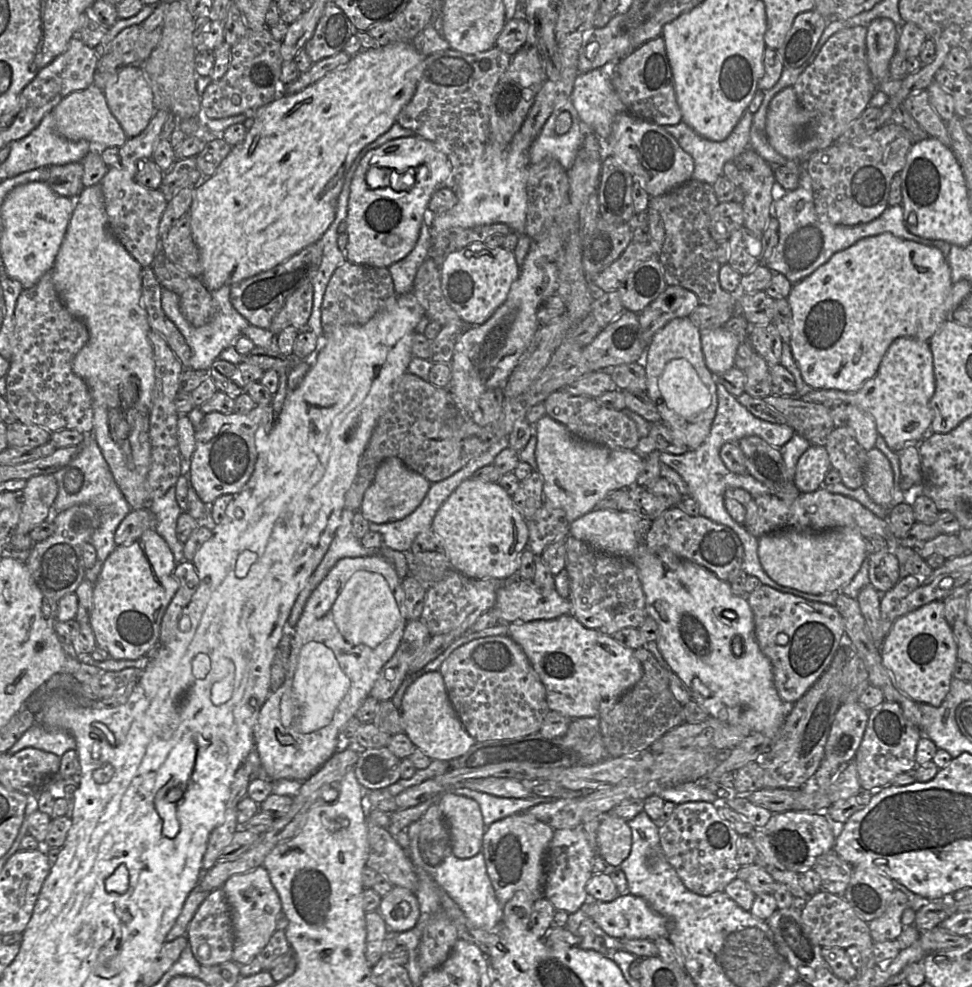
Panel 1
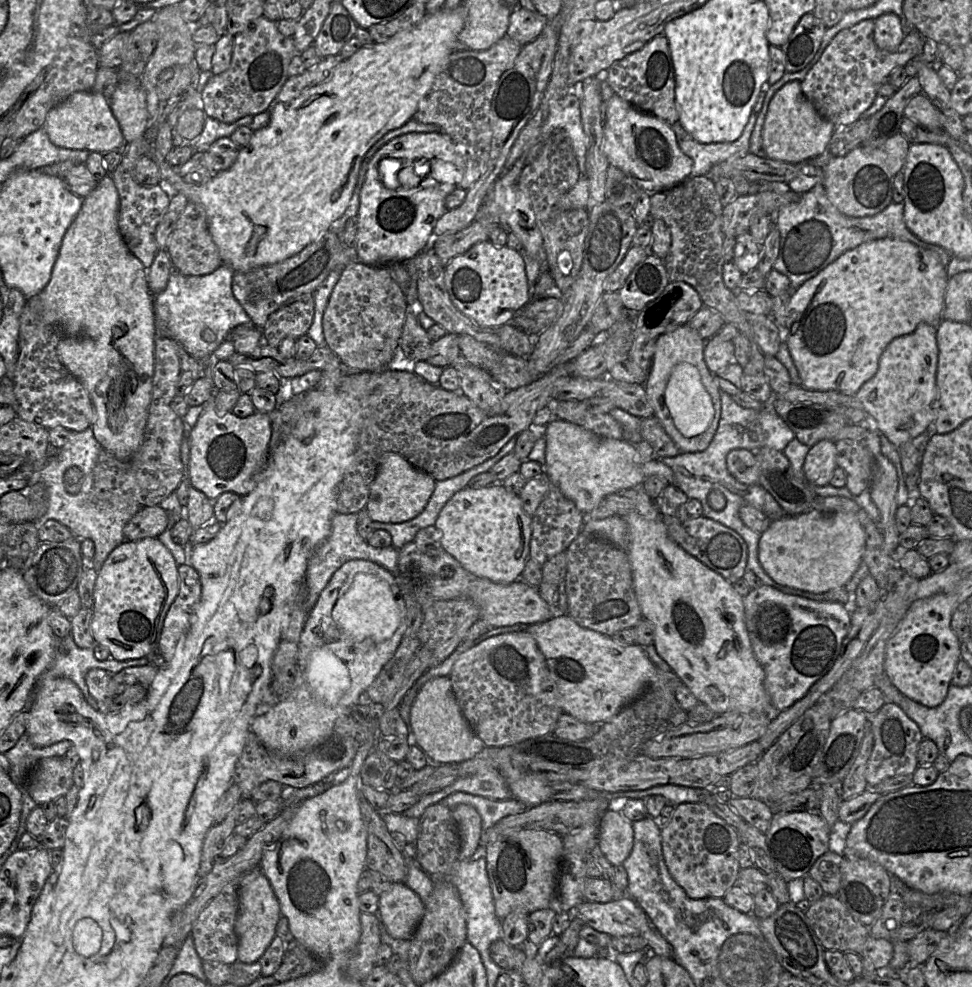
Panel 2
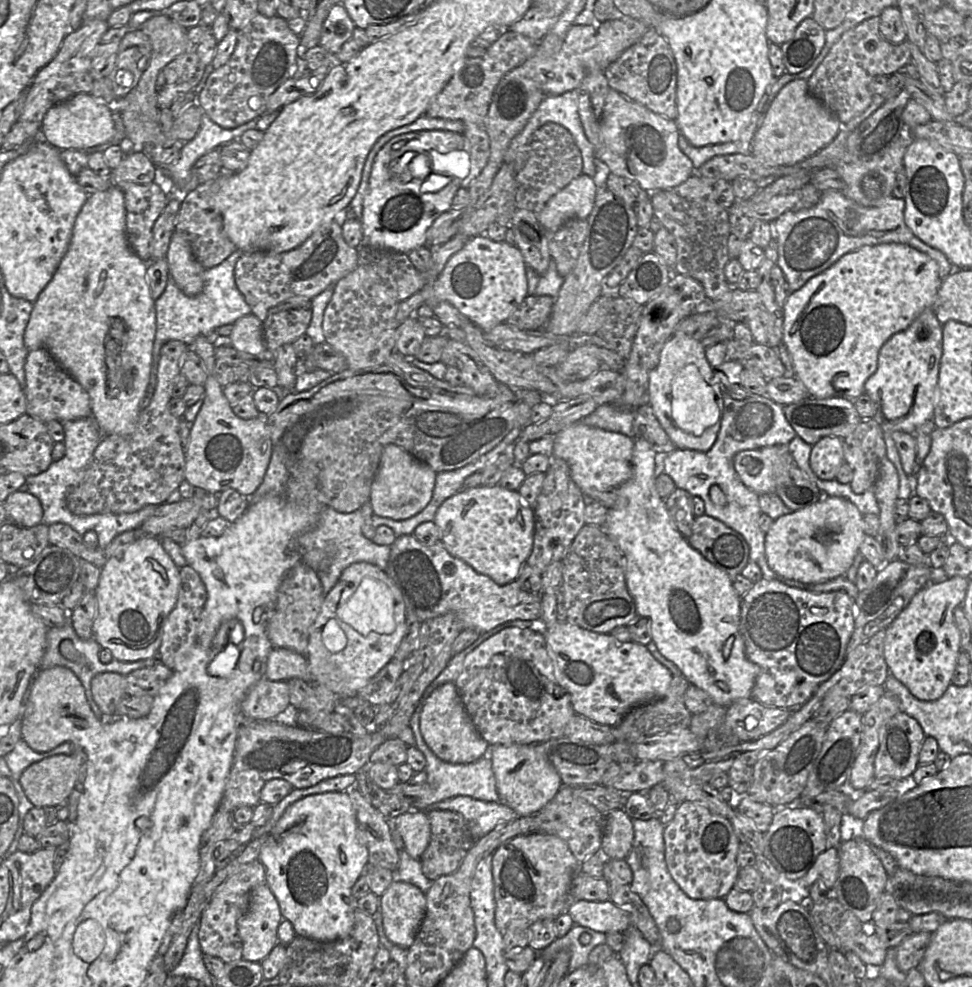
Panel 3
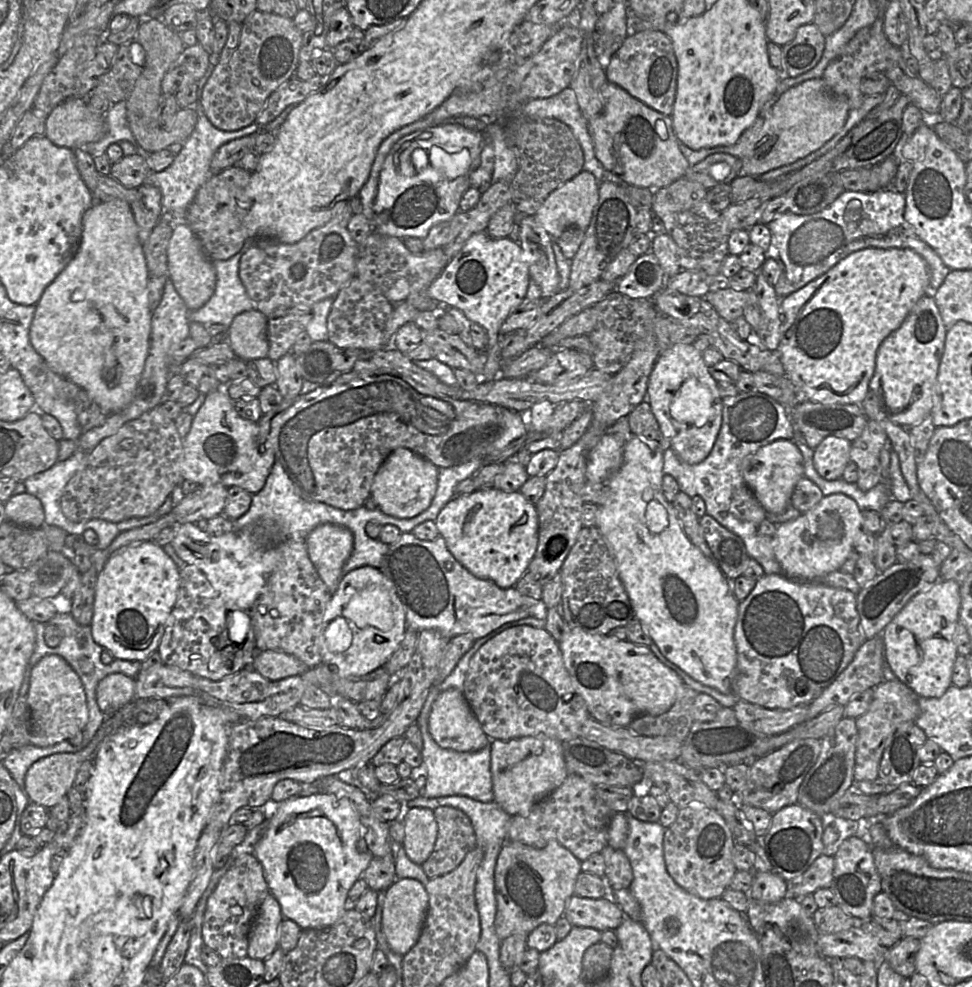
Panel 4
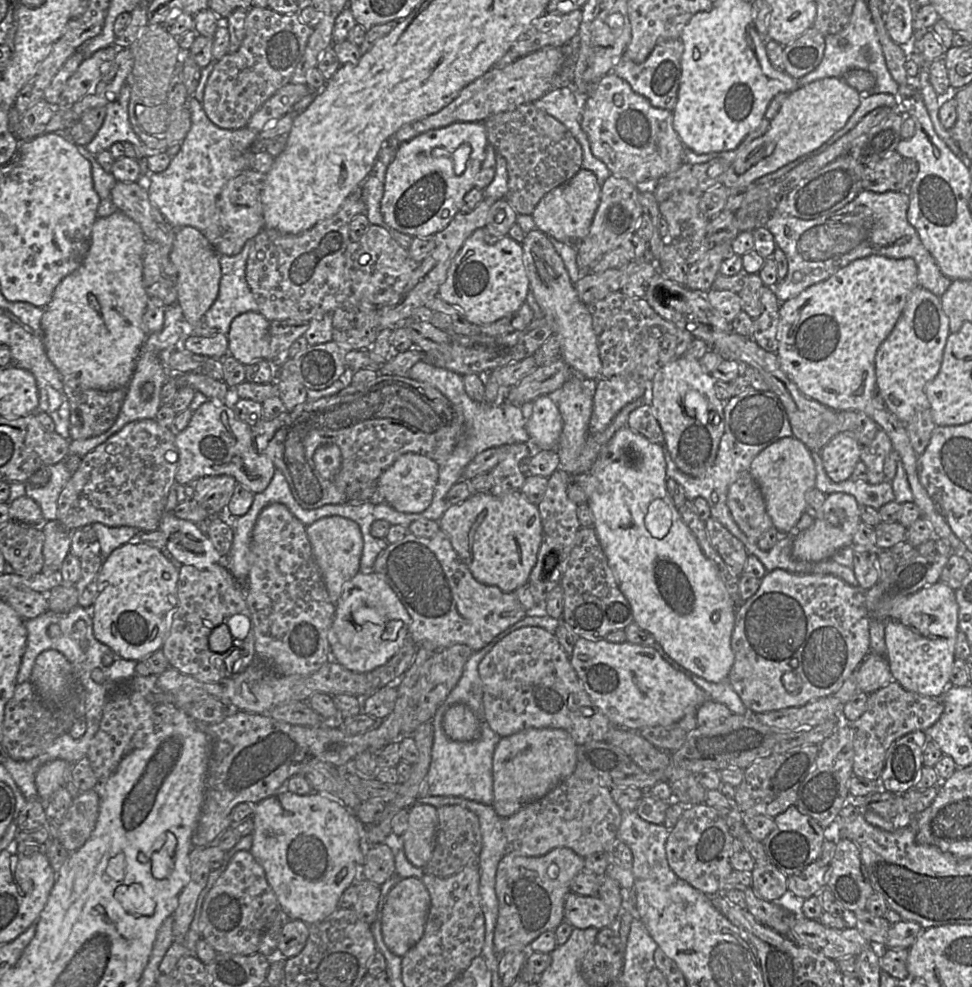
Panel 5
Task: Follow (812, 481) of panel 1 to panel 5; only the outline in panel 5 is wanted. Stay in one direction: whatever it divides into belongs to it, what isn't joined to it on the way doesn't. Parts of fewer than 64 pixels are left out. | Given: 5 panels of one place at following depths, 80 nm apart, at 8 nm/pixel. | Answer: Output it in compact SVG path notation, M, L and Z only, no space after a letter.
M840 433L821 449L823 467L833 482L840 483L850 479L860 461L861 448L855 438Z

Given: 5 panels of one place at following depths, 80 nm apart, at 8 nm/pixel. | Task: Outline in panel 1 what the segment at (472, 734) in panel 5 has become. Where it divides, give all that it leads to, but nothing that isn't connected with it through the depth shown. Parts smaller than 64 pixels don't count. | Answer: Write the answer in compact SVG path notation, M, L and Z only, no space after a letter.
M439 671L419 676L405 691L400 708L403 732L415 747L432 760L452 760L465 753L477 742L464 728L455 711Z

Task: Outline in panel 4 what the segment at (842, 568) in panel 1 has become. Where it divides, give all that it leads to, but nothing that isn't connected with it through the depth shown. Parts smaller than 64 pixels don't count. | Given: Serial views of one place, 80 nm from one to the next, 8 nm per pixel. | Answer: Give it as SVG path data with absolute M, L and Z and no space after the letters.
M841 493L824 496L795 520L777 525L773 536L775 558L790 581L818 579L840 570L854 550L854 541L861 531L861 510L852 498Z

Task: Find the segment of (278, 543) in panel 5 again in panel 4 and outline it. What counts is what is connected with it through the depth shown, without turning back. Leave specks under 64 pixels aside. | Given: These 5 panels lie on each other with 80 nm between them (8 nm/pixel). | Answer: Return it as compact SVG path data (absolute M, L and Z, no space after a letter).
M287 539L268 546L262 555L266 584L248 616L257 651L277 650L293 655L310 669L321 664L320 631L330 592L307 553L305 541Z

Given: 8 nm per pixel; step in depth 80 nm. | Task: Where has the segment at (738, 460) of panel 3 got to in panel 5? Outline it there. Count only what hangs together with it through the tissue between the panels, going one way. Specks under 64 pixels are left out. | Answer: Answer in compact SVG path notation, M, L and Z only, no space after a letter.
M793 436L782 438L753 459L749 472L762 492L774 527L782 536L794 536L796 525L806 511L806 493L815 487L816 470L811 451Z

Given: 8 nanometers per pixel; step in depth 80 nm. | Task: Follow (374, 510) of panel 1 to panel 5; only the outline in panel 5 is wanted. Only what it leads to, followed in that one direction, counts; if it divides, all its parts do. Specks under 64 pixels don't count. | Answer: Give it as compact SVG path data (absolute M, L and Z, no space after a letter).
M408 452L401 455L376 482L376 490L387 504L398 512L421 513L431 504L438 481L437 462L421 454Z

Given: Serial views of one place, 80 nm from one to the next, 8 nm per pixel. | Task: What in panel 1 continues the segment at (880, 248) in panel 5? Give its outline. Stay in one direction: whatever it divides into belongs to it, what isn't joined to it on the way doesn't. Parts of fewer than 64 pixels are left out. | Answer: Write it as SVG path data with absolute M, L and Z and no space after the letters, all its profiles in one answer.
M805 166L801 167L799 186L795 190L787 191L780 199L773 201L771 210L772 216L775 216L779 223L779 240L766 261L765 267L772 272L783 274L792 285L812 274L835 253L849 248L861 239L885 232L902 239L937 247L946 258L951 251L952 245L944 240L921 238L910 233L904 224L902 205L888 206L878 218L855 226L835 225L821 221L815 211L812 180Z

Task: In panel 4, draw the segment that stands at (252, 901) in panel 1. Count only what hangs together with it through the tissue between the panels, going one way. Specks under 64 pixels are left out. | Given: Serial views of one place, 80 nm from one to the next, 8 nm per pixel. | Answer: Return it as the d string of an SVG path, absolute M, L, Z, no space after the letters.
M269 893L259 906L248 933L247 956L265 960L278 948L278 929L284 919L276 898Z

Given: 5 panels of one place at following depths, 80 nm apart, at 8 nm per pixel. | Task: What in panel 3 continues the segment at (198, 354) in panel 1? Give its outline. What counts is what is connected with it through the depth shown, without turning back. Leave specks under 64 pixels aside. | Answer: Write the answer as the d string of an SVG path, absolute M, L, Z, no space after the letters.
M236 250L219 265L203 272L203 290L200 294L189 297L185 295L169 275L163 294L154 301L156 312L156 334L152 350L152 366L148 386L147 400L152 396L157 378L157 367L162 346L171 340L182 341L191 346L199 335L213 337L214 331L224 325L233 325L239 318L249 315L250 306L235 283L234 270L243 252Z

